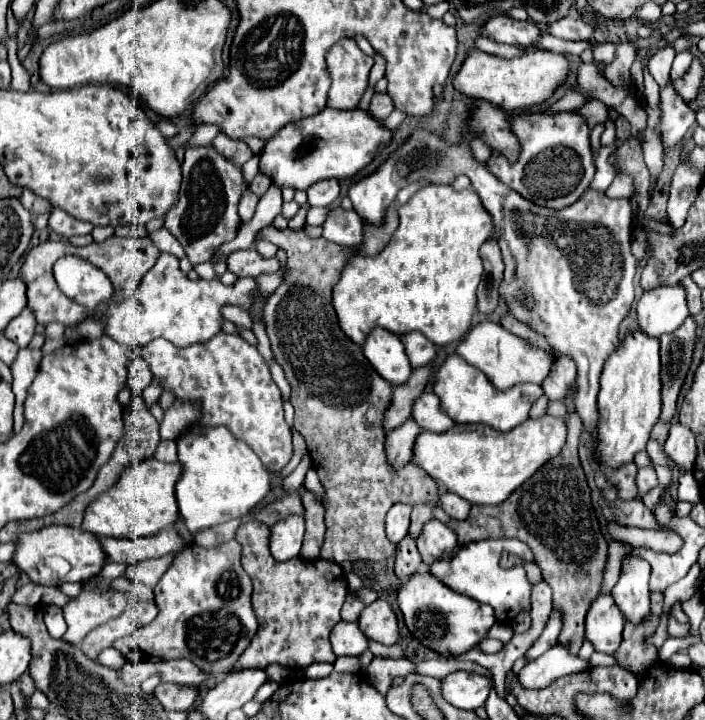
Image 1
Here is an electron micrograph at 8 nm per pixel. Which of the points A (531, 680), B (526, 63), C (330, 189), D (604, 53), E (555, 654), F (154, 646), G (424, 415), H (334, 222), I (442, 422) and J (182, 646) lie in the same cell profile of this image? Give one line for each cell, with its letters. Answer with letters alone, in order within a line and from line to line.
A E
B
C
D
F J
G I
H

